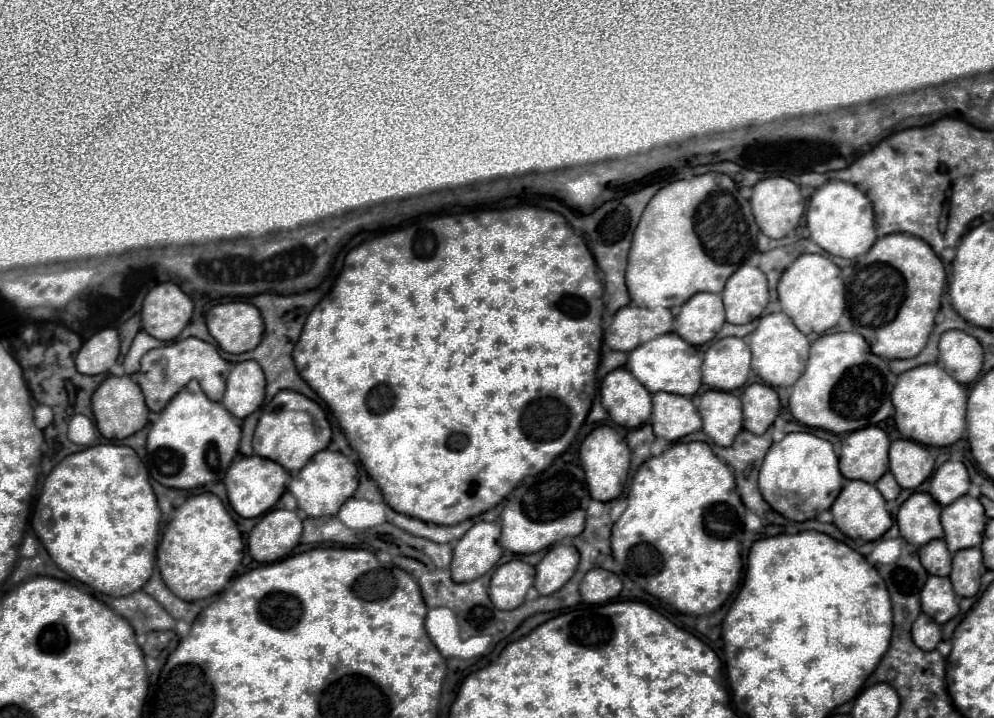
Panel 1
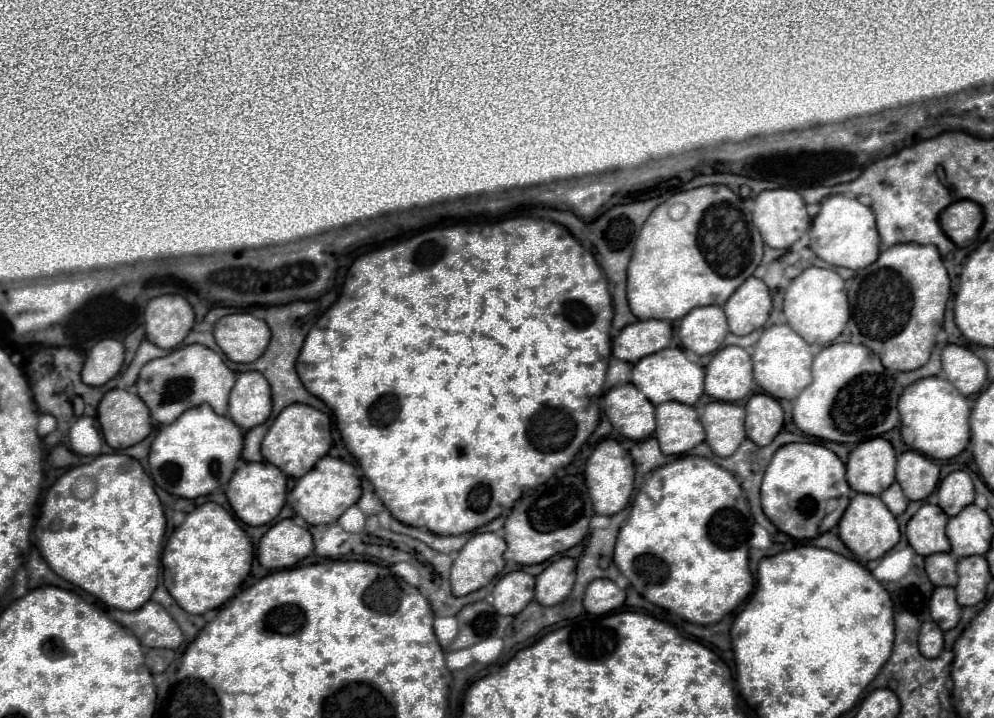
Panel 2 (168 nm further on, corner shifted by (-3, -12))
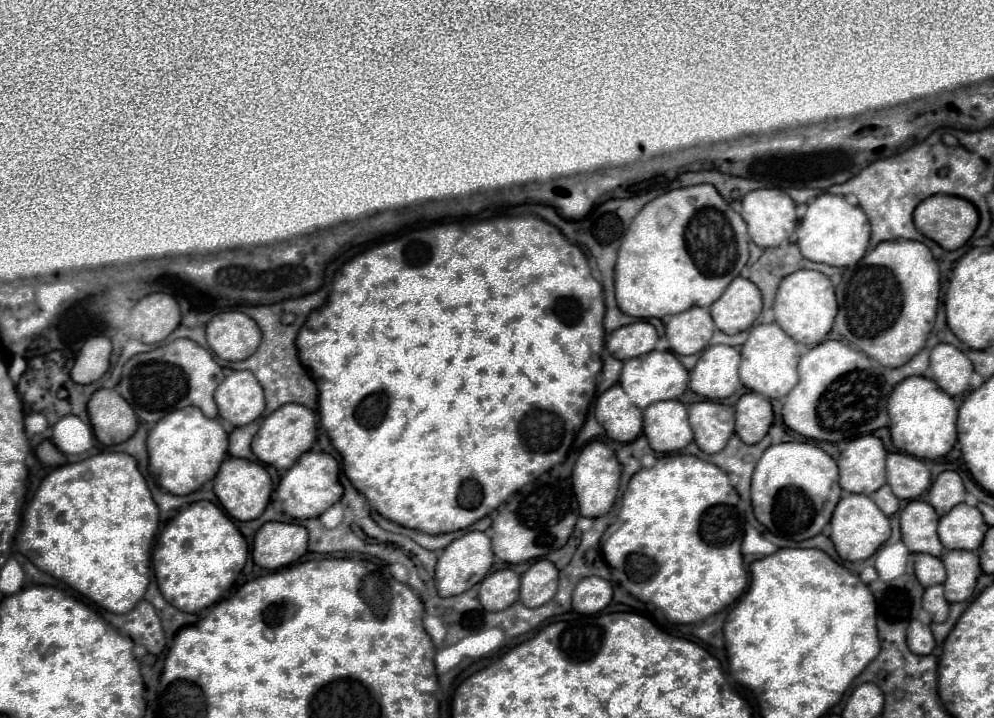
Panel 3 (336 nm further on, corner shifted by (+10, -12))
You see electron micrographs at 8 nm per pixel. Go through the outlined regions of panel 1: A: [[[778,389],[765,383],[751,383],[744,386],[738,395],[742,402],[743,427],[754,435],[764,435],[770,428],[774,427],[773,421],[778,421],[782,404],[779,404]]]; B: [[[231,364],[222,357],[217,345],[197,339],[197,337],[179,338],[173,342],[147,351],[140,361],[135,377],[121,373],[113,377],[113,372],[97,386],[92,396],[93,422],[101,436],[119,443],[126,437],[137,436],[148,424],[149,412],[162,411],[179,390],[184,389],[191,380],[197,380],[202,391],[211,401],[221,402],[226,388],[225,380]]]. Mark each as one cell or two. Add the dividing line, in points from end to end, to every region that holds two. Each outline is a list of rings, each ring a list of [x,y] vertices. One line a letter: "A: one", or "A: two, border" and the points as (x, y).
A: one
B: two, border (135, 377), (135, 382), (142, 393), (144, 403), (150, 410)

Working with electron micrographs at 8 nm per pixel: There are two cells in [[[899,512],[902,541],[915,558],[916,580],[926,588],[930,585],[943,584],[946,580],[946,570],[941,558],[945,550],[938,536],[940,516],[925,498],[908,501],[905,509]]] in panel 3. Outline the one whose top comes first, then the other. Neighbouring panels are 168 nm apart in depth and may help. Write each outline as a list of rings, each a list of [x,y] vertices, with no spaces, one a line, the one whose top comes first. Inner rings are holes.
[[[927,499],[910,500],[899,512],[902,541],[911,554],[942,557],[945,550],[938,536],[940,516]]]
[[[926,553],[914,554],[914,572],[916,580],[923,587],[930,587],[930,585],[943,584],[946,580],[946,570],[943,565],[941,557],[933,557]]]

